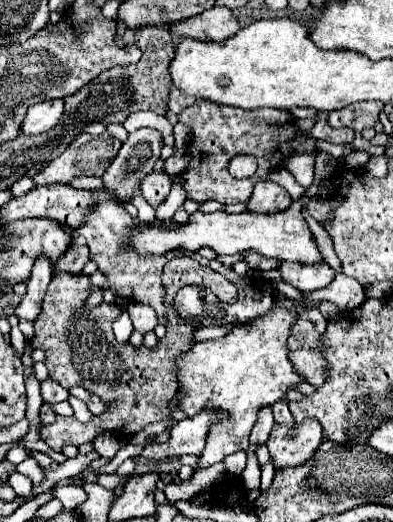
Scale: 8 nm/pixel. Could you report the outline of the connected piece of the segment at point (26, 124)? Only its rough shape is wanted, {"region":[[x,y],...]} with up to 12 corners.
{"region":[[63,100],[31,106],[21,122],[21,134],[41,134],[63,114]]}

